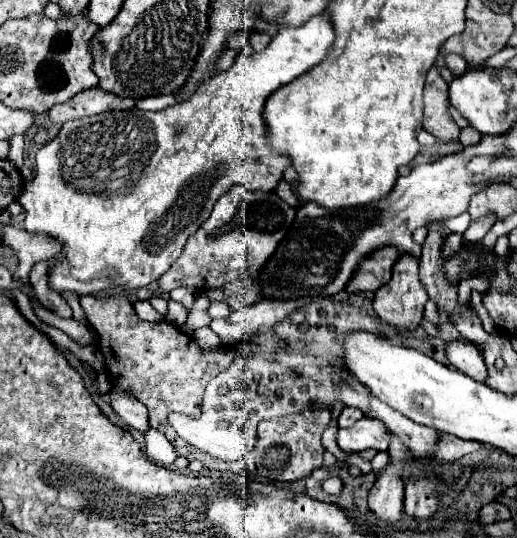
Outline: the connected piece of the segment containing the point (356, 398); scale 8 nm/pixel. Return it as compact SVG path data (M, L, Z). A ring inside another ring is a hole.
M349 382L349 384L341 384L341 394L339 400L345 406L355 406L359 408L365 416L367 416L367 400L371 400L371 390L359 382Z

